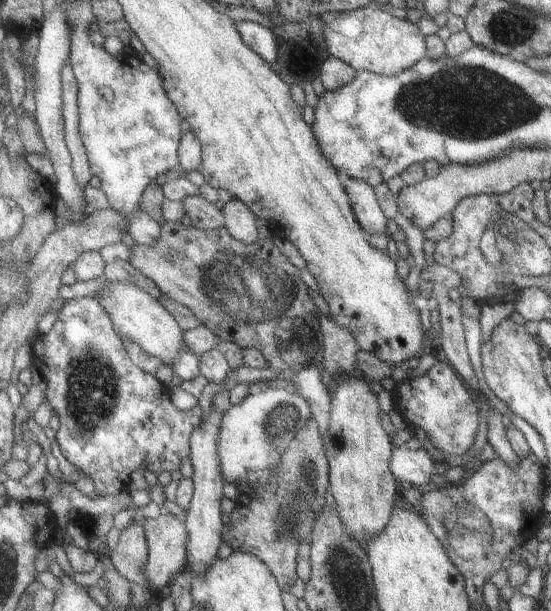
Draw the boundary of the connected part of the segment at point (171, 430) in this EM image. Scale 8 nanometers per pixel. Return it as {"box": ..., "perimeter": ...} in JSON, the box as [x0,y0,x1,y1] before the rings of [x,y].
{"box":[32,297,203,496],"perimeter":[[[95,297],[72,298],[68,301],[69,304],[65,305],[60,310],[60,315],[55,326],[53,326],[49,333],[41,334],[39,338],[33,342],[32,346],[33,363],[37,364],[37,368],[41,368],[41,372],[43,372],[46,384],[48,385],[46,396],[60,416],[61,426],[57,431],[57,441],[61,446],[65,458],[94,480],[96,492],[100,496],[109,496],[109,494],[127,491],[129,484],[131,484],[133,474],[135,474],[139,468],[145,469],[145,467],[147,467],[158,474],[163,471],[172,473],[175,472],[175,470],[179,470],[181,464],[183,464],[183,460],[191,454],[192,436],[202,425],[203,408],[201,408],[200,405],[196,405],[186,411],[179,410],[179,408],[173,404],[173,400],[171,400],[170,386],[163,384],[156,375],[142,370],[131,360],[131,356],[129,356],[129,352],[127,352],[127,346],[125,346],[123,338],[119,336],[118,329],[115,328],[111,313],[103,306],[101,301],[98,301]]]}

